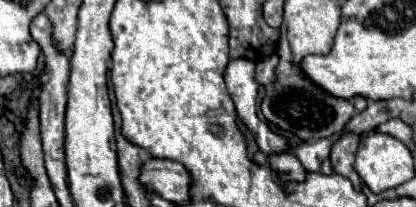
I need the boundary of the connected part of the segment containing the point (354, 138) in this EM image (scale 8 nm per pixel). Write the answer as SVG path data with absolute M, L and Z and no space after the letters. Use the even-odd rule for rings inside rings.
M342 133L336 143L332 145L332 153L330 153L330 161L336 173L342 173L344 177L348 177L354 185L354 189L360 189L360 177L354 171L354 155L358 149L358 141L360 135L358 133Z

